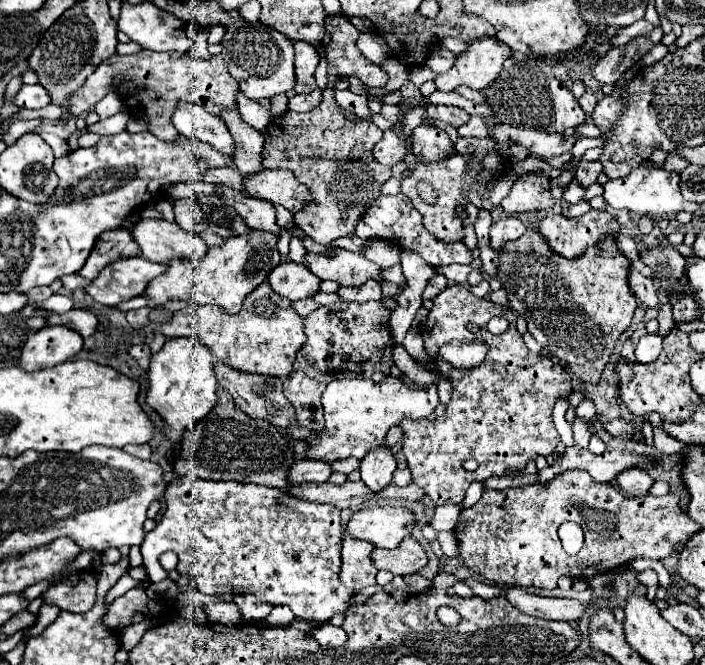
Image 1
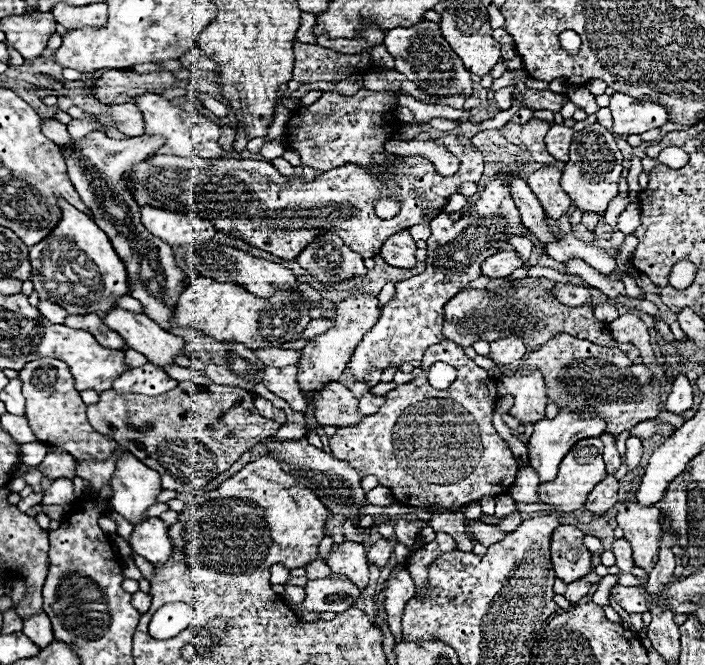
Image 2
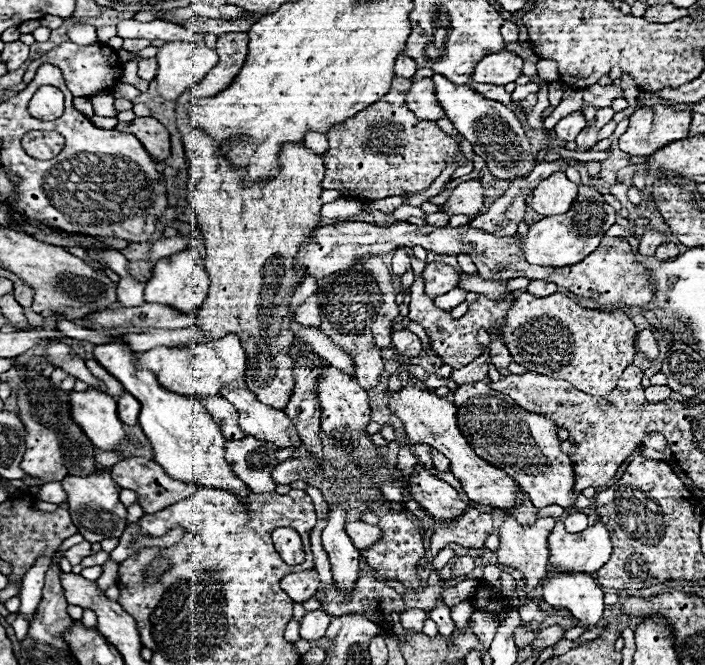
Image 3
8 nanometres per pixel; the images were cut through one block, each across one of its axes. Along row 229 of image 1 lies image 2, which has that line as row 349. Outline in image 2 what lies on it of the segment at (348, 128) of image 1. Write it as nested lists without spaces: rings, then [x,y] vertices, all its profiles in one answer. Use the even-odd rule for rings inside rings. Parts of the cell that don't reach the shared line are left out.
[[[344,290],[344,298],[334,308],[334,326],[322,332],[320,336],[314,336],[306,342],[306,346],[300,350],[300,362],[298,362],[298,382],[308,398],[312,390],[318,390],[318,386],[324,386],[326,382],[340,380],[344,374],[344,364],[350,362],[350,354],[362,342],[364,334],[372,330],[374,322],[380,318],[380,304],[376,296],[362,294],[360,290]]]

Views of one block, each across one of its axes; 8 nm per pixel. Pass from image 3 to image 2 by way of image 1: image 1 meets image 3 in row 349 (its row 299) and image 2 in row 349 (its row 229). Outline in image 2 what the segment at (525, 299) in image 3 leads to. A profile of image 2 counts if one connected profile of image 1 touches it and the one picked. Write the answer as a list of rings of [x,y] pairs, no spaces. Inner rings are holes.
[[[524,284],[518,286],[518,290],[510,292],[510,298],[498,300],[494,298],[494,292],[486,290],[474,290],[466,288],[458,292],[454,298],[450,298],[444,306],[444,324],[442,334],[452,340],[458,346],[472,346],[476,340],[488,340],[504,338],[504,334],[522,334],[524,344],[528,350],[540,348],[546,344],[554,334],[566,332],[574,334],[578,338],[590,338],[590,342],[598,342],[600,346],[614,346],[614,338],[608,332],[608,326],[594,320],[594,306],[586,304],[580,308],[570,308],[560,304],[550,292],[540,290],[538,284]]]

